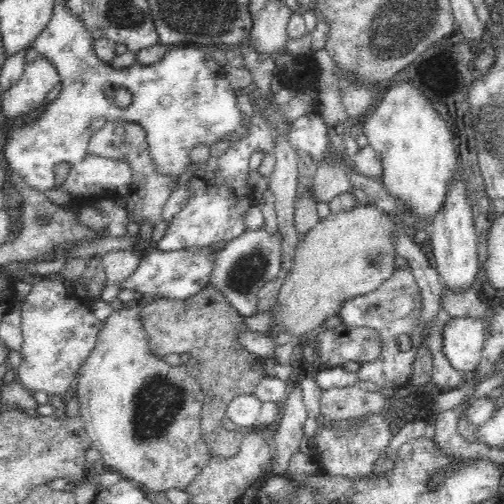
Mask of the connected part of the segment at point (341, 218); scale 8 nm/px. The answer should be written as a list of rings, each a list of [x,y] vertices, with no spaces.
[[[359,204],[350,212],[330,213],[325,219],[318,221],[302,239],[299,239],[293,253],[292,268],[283,277],[276,304],[273,305],[272,324],[284,326],[282,330],[292,336],[304,336],[312,330],[320,329],[326,318],[336,316],[343,304],[364,293],[372,292],[396,270],[394,258],[398,256],[394,248],[391,234],[402,227],[397,218],[391,217],[372,204]]]

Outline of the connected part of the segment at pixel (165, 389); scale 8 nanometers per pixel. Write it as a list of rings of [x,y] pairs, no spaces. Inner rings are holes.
[[[143,299],[136,303],[125,305],[118,311],[113,311],[110,316],[103,321],[102,327],[99,330],[95,347],[88,359],[82,364],[79,372],[77,373],[77,381],[73,388],[76,393],[80,404],[80,415],[84,417],[85,430],[90,441],[92,442],[91,448],[100,452],[100,459],[98,465],[104,470],[112,470],[120,473],[124,478],[133,480],[140,487],[144,487],[148,491],[165,492],[170,488],[184,490],[195,480],[196,476],[211,458],[210,448],[203,440],[203,433],[201,432],[201,416],[204,408],[205,395],[202,391],[202,386],[186,371],[184,365],[167,364],[163,359],[158,359],[149,350],[149,344],[145,338],[145,331],[141,326],[141,309],[144,308],[147,300]]]

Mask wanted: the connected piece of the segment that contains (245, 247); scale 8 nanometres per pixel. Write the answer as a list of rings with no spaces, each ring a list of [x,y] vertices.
[[[263,224],[257,230],[244,231],[232,241],[223,244],[216,260],[214,261],[211,273],[209,274],[209,284],[218,292],[221,292],[225,299],[243,316],[256,314],[258,304],[258,293],[260,287],[269,280],[278,277],[278,272],[282,268],[282,233],[276,230],[275,233],[268,233]]]

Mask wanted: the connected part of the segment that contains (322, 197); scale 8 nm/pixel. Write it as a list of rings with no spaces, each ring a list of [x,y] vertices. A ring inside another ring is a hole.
[[[340,162],[327,163],[320,166],[313,179],[313,192],[319,202],[330,202],[336,196],[352,191],[353,184],[346,175],[346,168]]]

